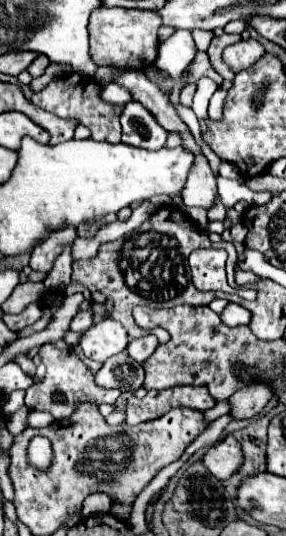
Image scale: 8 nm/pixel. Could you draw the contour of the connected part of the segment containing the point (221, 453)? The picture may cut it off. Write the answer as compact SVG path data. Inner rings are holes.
M225 439L225 441L221 441L221 445L211 447L203 455L203 465L209 469L211 475L225 481L239 471L239 467L243 465L243 459L245 457L243 457L239 441Z

